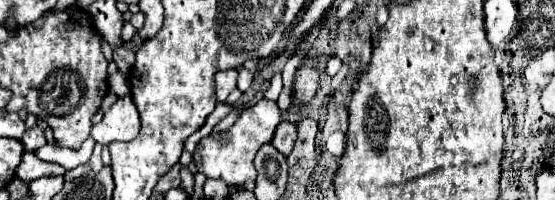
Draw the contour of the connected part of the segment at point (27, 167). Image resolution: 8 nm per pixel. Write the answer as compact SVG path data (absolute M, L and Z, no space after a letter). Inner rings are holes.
M24 152L22 161L16 169L16 176L26 183L30 183L43 176L51 174L64 175L67 170L55 163L38 159L33 152Z

